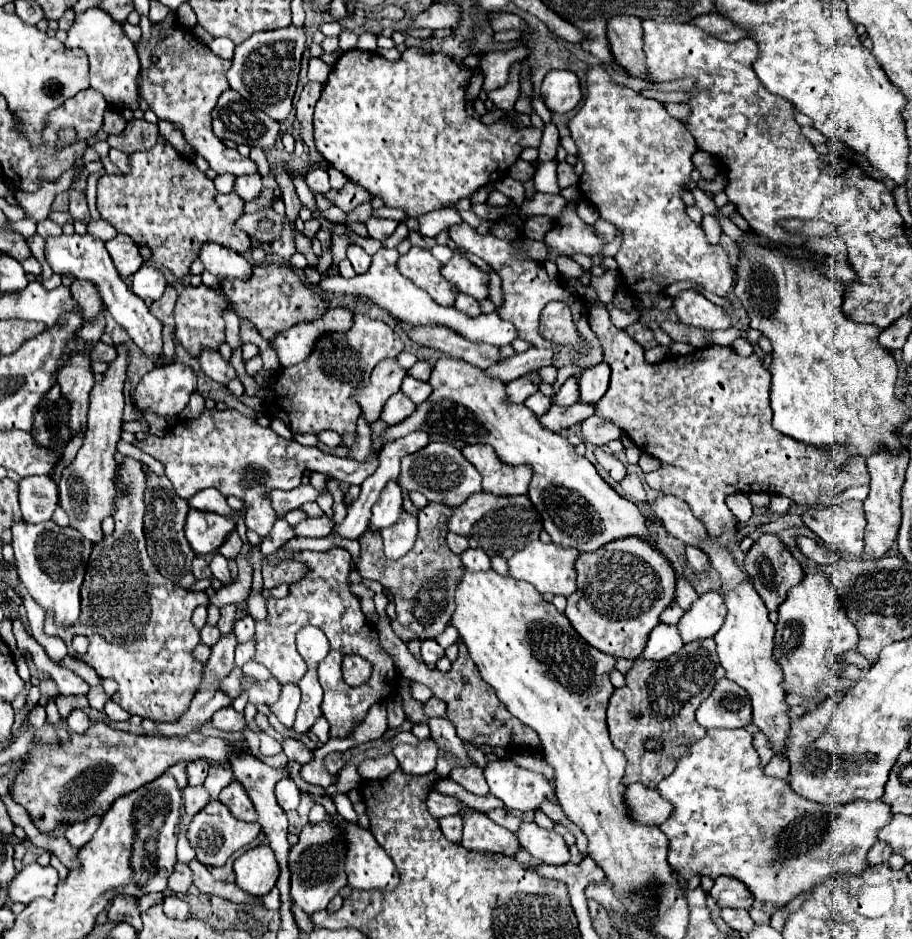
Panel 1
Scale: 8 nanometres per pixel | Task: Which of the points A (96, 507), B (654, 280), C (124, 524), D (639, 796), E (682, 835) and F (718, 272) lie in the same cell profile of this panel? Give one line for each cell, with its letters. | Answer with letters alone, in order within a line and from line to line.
A
B F
C
D
E

